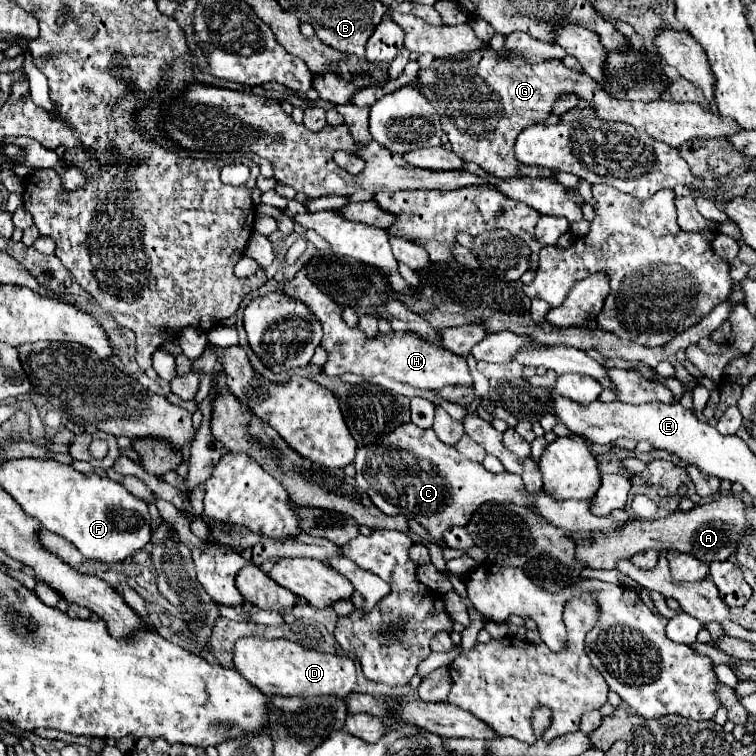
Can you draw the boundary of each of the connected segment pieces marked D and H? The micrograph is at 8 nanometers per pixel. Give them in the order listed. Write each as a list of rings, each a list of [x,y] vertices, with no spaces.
[[[242,637],[234,647],[234,665],[238,673],[256,685],[264,695],[282,697],[310,697],[334,695],[346,697],[356,687],[356,665],[350,657],[328,655],[314,649],[304,649],[288,639]]]
[[[302,267],[302,271],[284,285],[282,293],[286,293],[288,297],[300,299],[304,301],[312,313],[322,321],[324,327],[324,337],[322,337],[322,347],[328,351],[328,360],[323,366],[323,371],[329,376],[341,376],[342,373],[354,373],[354,375],[362,375],[362,377],[372,377],[372,375],[388,375],[396,381],[408,383],[412,387],[420,387],[420,389],[442,389],[446,385],[474,385],[474,379],[470,375],[468,363],[464,357],[454,355],[442,347],[436,347],[420,337],[416,337],[414,333],[406,333],[406,331],[398,331],[392,337],[382,335],[382,339],[368,339],[358,327],[350,329],[344,321],[342,321],[342,311],[340,307],[326,297],[308,277],[306,277],[306,269]]]

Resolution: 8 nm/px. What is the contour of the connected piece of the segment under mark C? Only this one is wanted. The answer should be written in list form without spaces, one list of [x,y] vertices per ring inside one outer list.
[[[412,423],[400,425],[388,433],[382,443],[382,449],[358,449],[356,453],[356,483],[368,493],[372,503],[386,515],[404,515],[416,519],[424,529],[430,531],[432,539],[444,541],[444,531],[452,525],[468,525],[472,513],[488,501],[510,501],[516,505],[528,505],[538,515],[542,515],[552,525],[568,533],[578,531],[614,531],[622,527],[630,515],[624,509],[616,509],[606,517],[596,517],[590,513],[592,501],[556,501],[548,493],[540,491],[536,495],[528,493],[522,477],[516,477],[508,471],[492,475],[480,463],[466,459],[454,447],[444,445],[432,429],[420,429]]]

